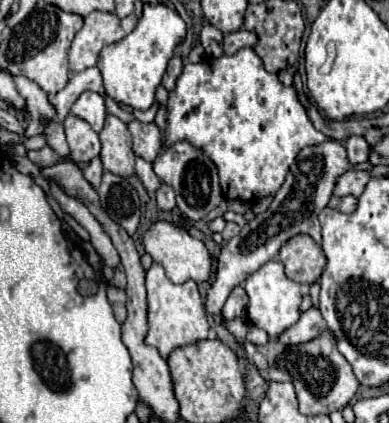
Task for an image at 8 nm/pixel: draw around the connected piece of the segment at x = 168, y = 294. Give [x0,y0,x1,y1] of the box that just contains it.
[146,264,210,360]

